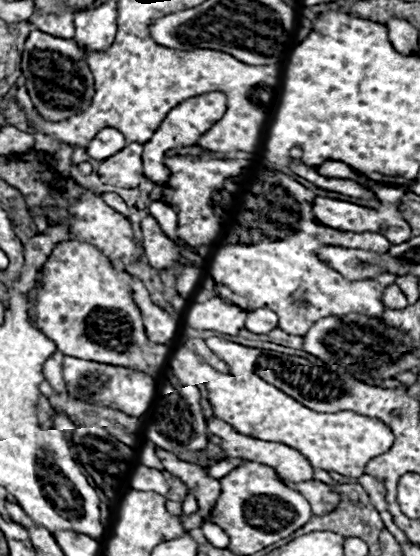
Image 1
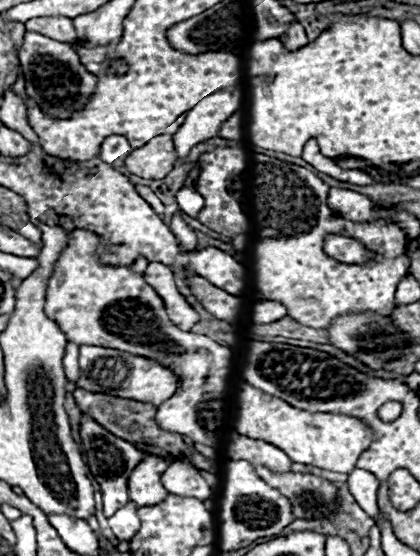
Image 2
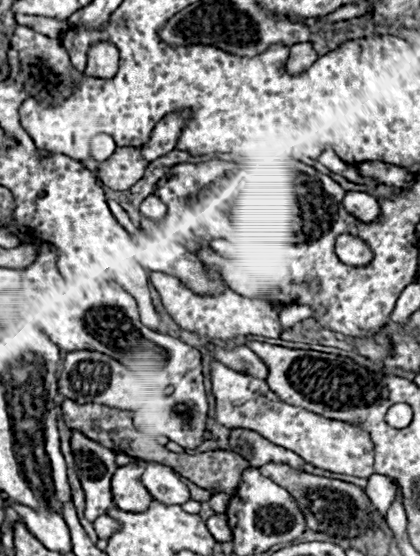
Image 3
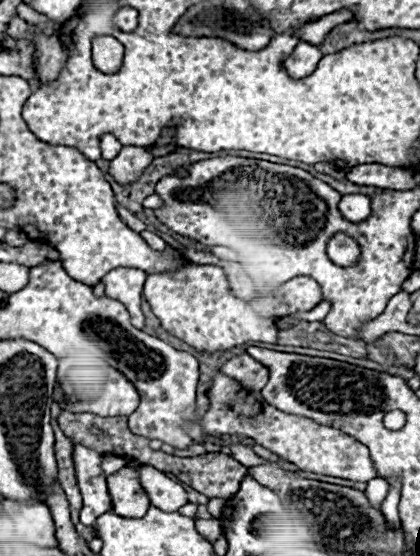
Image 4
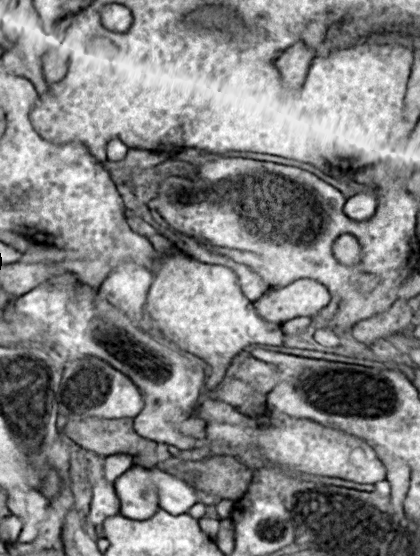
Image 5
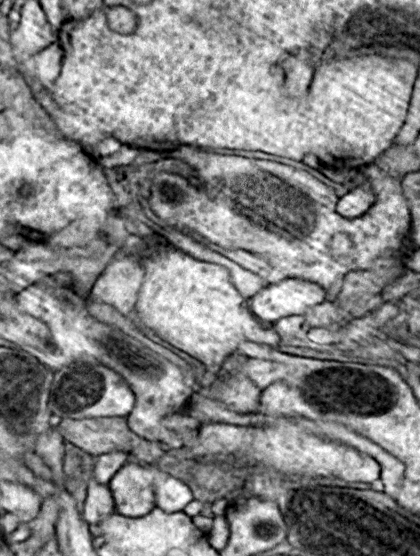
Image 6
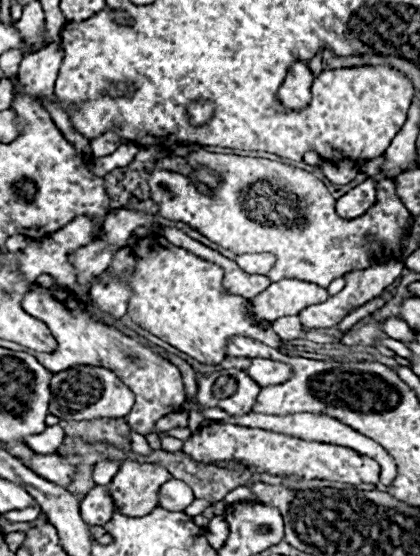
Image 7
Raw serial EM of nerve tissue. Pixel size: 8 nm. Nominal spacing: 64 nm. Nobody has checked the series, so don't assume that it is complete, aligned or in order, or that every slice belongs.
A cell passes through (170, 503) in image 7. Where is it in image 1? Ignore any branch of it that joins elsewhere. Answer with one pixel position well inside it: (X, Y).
(142, 479)

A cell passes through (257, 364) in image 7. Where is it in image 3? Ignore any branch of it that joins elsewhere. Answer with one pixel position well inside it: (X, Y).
(243, 359)

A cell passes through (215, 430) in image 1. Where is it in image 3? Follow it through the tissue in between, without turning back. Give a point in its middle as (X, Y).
(263, 452)

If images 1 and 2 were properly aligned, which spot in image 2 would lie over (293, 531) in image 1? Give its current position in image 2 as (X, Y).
(278, 526)

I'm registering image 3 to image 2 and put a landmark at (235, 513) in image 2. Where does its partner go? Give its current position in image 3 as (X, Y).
(252, 518)

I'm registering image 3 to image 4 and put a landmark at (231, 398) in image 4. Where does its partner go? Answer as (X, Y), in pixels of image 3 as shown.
(236, 394)

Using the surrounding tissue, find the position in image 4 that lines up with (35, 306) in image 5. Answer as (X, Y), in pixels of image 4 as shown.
(29, 304)

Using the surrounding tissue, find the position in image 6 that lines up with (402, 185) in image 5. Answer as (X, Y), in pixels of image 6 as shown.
(396, 184)

